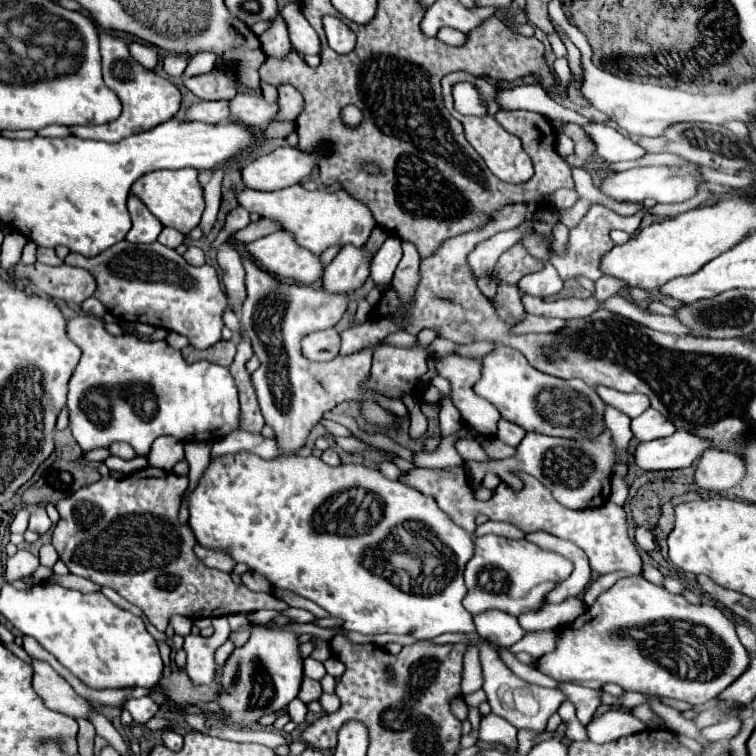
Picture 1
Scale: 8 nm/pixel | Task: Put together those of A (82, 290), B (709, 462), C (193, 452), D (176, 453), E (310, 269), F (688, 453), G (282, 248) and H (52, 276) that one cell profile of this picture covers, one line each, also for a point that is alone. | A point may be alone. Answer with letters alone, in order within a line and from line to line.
A H
B
C
D
E G
F

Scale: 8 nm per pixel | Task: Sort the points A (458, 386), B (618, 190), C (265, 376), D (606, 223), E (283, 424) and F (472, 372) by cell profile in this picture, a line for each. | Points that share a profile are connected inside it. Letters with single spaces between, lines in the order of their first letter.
A F
B
C E
D

